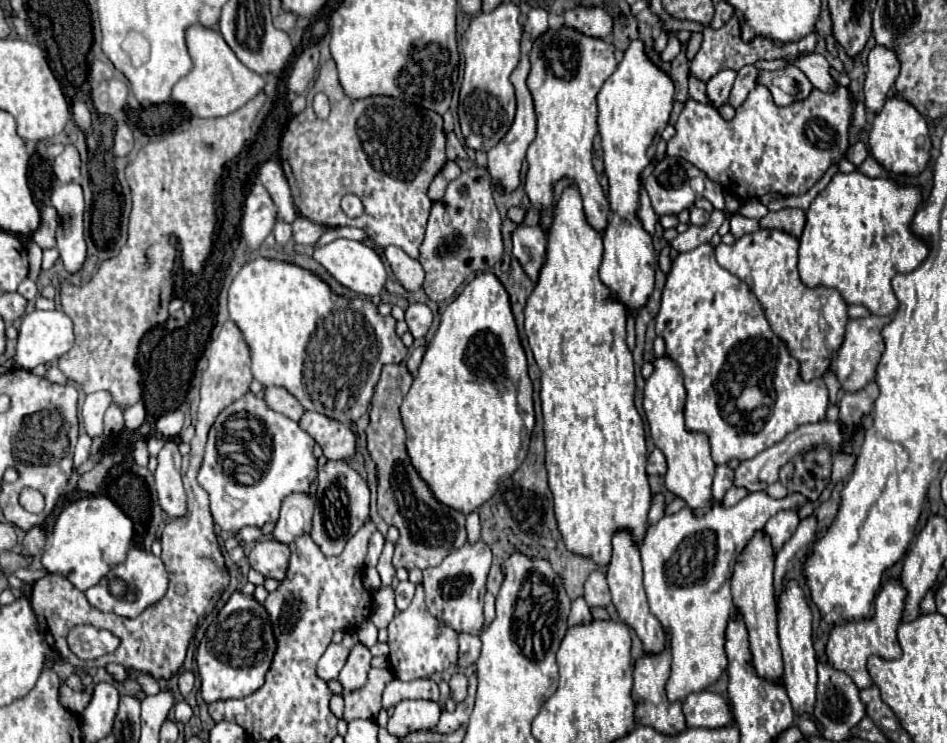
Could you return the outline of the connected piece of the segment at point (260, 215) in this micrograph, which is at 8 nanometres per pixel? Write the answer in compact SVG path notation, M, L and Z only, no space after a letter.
M261 183L251 187L251 193L245 199L243 219L241 219L241 237L249 249L257 249L263 239L273 231L275 225L275 203Z

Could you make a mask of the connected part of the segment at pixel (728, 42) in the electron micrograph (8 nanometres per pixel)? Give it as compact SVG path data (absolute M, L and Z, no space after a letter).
M733 15L721 29L711 29L711 27L703 29L703 45L697 51L697 55L693 57L689 71L691 71L691 75L695 75L701 81L709 81L721 69L739 71L741 67L753 65L761 59L773 61L773 59L779 59L779 57L797 57L801 53L813 53L817 41L821 41L821 39L823 37L817 31L811 31L809 35L805 35L803 39L793 41L793 43L777 43L777 41L771 41L771 39L765 39L765 37L755 37L747 43L741 37L741 19L737 15Z

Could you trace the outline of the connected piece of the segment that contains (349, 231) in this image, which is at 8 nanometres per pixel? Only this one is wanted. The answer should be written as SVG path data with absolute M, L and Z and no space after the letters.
M339 227L339 229L331 229L329 233L325 233L315 245L325 245L325 243L329 243L331 239L337 239L337 237L355 239L355 241L367 241L367 239L369 239L369 235L367 235L363 229L357 229L357 227Z

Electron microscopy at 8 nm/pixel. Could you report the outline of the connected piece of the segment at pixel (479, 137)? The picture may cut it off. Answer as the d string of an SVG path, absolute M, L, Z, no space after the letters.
M503 1L491 13L479 13L471 19L463 35L465 75L459 93L459 123L465 145L475 151L489 151L507 135L515 119L515 89L511 87L511 73L521 57L523 25L519 21L519 7Z

